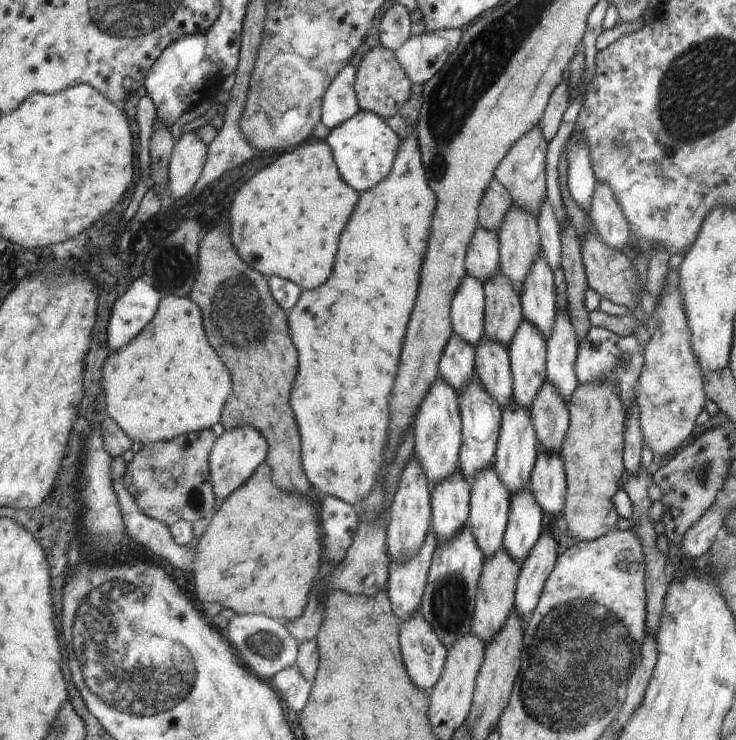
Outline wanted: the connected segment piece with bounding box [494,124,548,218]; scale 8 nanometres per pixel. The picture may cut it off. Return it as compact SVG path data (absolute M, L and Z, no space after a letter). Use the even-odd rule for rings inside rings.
M538 124L532 127L525 135L522 135L513 144L508 154L498 164L494 178L511 194L511 199L517 205L532 211L537 218L537 210L541 207L542 199L545 199L548 185L545 183L545 158L548 154L548 141Z

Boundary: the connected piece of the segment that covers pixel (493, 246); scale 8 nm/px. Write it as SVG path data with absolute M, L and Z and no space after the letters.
M480 225L473 230L473 238L466 251L465 267L482 282L497 275L500 271L500 241L496 231Z

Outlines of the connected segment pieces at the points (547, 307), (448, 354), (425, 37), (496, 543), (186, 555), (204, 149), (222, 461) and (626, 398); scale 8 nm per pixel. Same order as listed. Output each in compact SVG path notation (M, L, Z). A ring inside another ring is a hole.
M542 250L533 260L520 297L524 318L535 324L547 339L556 324L556 288L552 280L552 267Z
M459 334L450 335L440 360L440 378L457 390L475 372L475 348Z
M446 29L434 32L425 30L421 35L411 35L396 51L397 59L414 84L424 84L444 66L450 53L458 46L462 35L463 29Z
M486 467L481 473L469 478L469 488L472 490L470 495L470 510L468 524L478 540L479 547L482 548L486 557L495 555L495 552L503 546L503 536L506 523L509 522L509 489L501 480L495 467Z
M121 478L114 481L113 486L113 491L116 493L117 499L120 501L121 515L124 517L125 522L125 532L129 534L129 538L132 539L136 545L145 549L152 557L170 563L178 572L183 573L191 570L193 560L197 555L196 548L192 548L189 545L179 545L171 537L169 527L164 525L163 522L150 518L140 511L136 502L133 501L133 496L127 491L127 487L124 486Z
M195 129L183 134L176 139L169 160L169 190L171 191L172 200L176 201L188 194L193 188L201 172L204 172L206 163L209 160L209 146L198 135Z
M252 425L238 426L225 429L224 433L217 437L217 442L213 444L212 457L209 459L209 468L212 471L213 491L217 492L220 498L226 498L235 490L238 490L260 466L260 463L268 461L271 446L257 428Z
M590 327L586 338L579 342L576 355L576 375L579 384L601 381L610 377L621 390L622 400L629 407L636 399L636 388L645 363L644 349L635 334L620 337L602 327Z

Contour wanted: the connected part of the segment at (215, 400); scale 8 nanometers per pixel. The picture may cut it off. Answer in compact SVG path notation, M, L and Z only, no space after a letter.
M164 295L153 319L130 341L128 348L110 352L103 366L104 412L141 445L174 439L177 436L211 429L220 422L226 398L230 396L230 372L208 344L202 328L201 307L188 296Z

